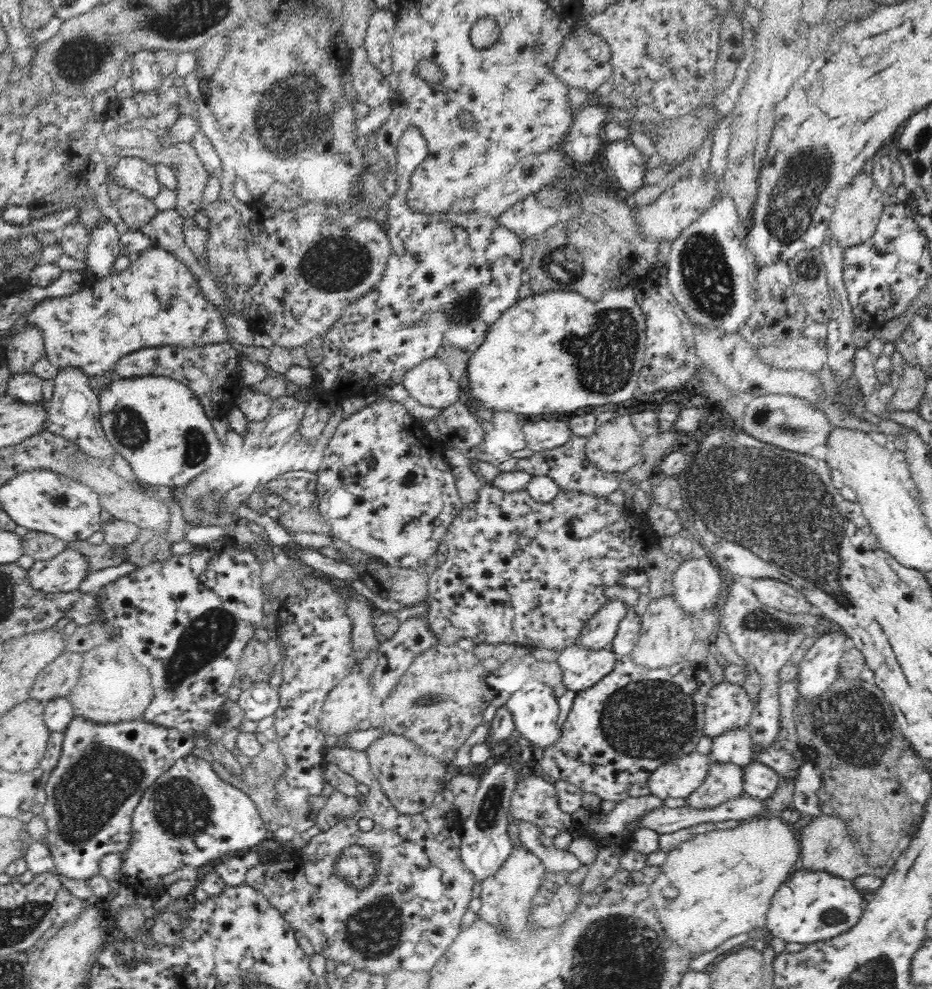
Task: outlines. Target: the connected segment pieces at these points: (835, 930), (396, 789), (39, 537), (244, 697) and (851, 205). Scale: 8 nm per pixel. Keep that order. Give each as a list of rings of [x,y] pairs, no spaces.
[[[794,870],[772,900],[772,908],[768,912],[768,928],[772,930],[769,937],[780,938],[785,944],[804,946],[830,940],[858,924],[863,908],[864,898],[851,880],[838,878],[826,871]]]
[[[386,732],[374,739],[365,749],[375,778],[380,782],[382,791],[390,799],[393,808],[404,815],[420,813],[426,804],[433,800],[448,786],[448,781],[461,774],[463,770],[456,762],[441,762],[424,752],[417,744],[402,735]]]
[[[21,531],[24,553],[36,562],[51,560],[67,550],[67,544],[62,540],[44,532]]]
[[[276,680],[245,684],[237,699],[243,717],[259,722],[263,718],[274,715],[279,710],[279,689]]]
[[[861,172],[855,176],[854,180],[837,195],[829,218],[829,236],[836,239],[838,245],[844,250],[864,244],[871,239],[885,207],[884,194],[885,192],[876,187],[871,174]]]

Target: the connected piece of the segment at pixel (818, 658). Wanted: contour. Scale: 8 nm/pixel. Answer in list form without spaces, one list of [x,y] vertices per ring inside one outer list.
[[[826,633],[815,639],[798,665],[798,698],[796,705],[824,694],[841,676],[841,667],[847,651],[848,636],[843,633]]]

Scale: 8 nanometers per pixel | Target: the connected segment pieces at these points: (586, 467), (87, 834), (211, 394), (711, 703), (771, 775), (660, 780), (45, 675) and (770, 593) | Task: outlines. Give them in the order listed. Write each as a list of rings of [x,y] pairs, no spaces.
[[[573,435],[566,444],[553,449],[543,450],[533,454],[512,455],[510,460],[502,462],[498,468],[502,472],[523,470],[531,474],[531,476],[549,476],[552,480],[555,480],[555,483],[562,490],[566,491],[609,495],[620,488],[622,483],[620,473],[600,470],[594,463],[590,462],[585,455],[586,443],[586,437]]]
[[[73,717],[72,722],[68,725],[68,728],[63,732],[64,740],[61,748],[61,755],[56,765],[56,768],[50,773],[49,780],[46,782],[44,788],[43,799],[43,814],[44,821],[47,825],[47,834],[45,836],[46,846],[50,849],[52,859],[54,859],[54,871],[58,876],[65,876],[72,880],[90,880],[93,876],[96,876],[99,872],[99,864],[102,857],[106,854],[113,853],[125,853],[130,846],[133,839],[132,828],[132,813],[137,808],[143,792],[152,786],[152,783],[161,775],[164,774],[172,765],[186,755],[190,755],[196,752],[195,737],[186,732],[180,732],[175,728],[168,728],[160,724],[152,724],[149,721],[133,720],[126,722],[119,722],[116,724],[98,724],[94,721],[88,721],[88,719],[82,719],[82,717]]]
[[[232,341],[207,344],[201,347],[184,349],[182,347],[152,347],[141,348],[130,352],[129,355],[121,356],[114,364],[111,377],[127,379],[145,376],[170,376],[178,382],[191,388],[205,408],[205,413],[211,419],[227,417],[235,412],[235,399],[243,389],[238,374],[239,359],[241,353]]]
[[[726,680],[714,685],[705,700],[704,734],[716,738],[726,730],[745,728],[752,714],[752,704],[743,686]]]
[[[752,762],[743,767],[743,787],[746,794],[765,801],[777,791],[780,775],[766,764]]]
[[[694,750],[654,769],[648,776],[650,794],[662,801],[667,798],[687,798],[708,774],[710,758]]]
[[[62,653],[38,675],[28,698],[45,702],[68,697],[78,682],[83,662],[84,658],[80,653]]]
[[[748,578],[744,580],[751,590],[751,592],[762,602],[766,602],[768,606],[787,612],[788,614],[803,614],[808,612],[815,612],[814,605],[810,605],[808,600],[792,586],[785,584],[780,580],[774,580],[773,578]]]

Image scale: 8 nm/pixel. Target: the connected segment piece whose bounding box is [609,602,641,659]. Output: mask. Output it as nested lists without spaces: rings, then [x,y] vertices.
[[[635,606],[629,609],[626,616],[618,624],[615,637],[609,648],[618,656],[619,659],[631,654],[636,642],[638,642],[641,631],[640,610]]]

